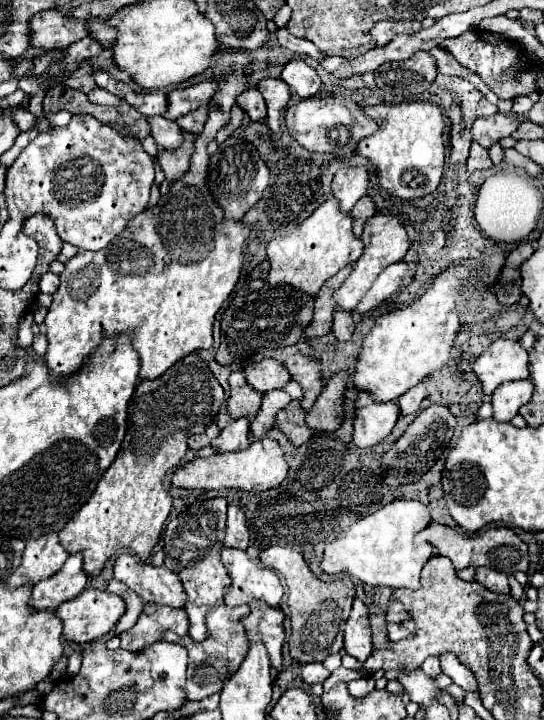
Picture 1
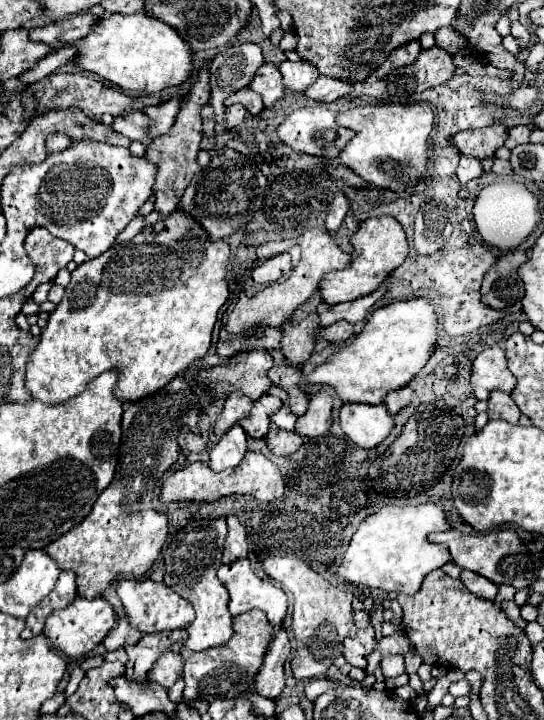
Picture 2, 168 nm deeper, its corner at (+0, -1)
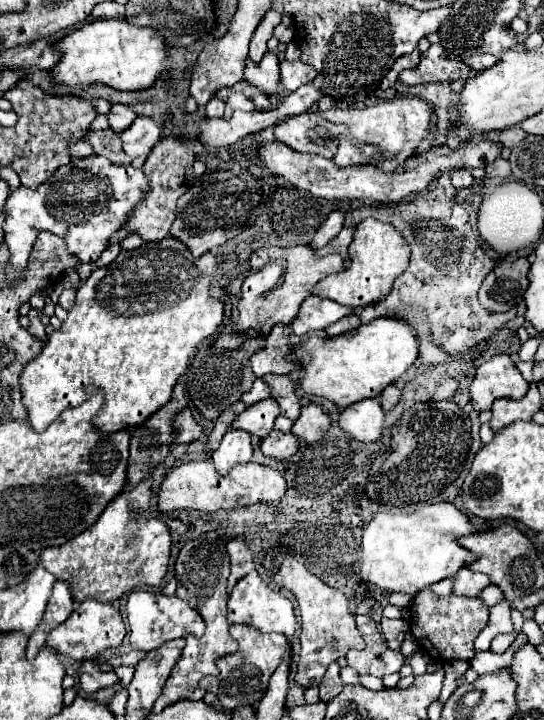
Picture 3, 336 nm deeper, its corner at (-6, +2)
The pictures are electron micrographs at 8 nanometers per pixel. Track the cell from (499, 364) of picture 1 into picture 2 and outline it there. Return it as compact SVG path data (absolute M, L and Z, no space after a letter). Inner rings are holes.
M494 345L482 351L472 365L472 391L476 399L488 399L490 391L512 391L516 385L516 377L508 369L506 353L502 347Z

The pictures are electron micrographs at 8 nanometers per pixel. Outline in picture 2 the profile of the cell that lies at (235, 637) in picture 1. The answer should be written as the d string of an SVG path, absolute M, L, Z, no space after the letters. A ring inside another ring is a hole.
M246 611L242 615L236 615L232 619L234 633L228 643L210 647L204 651L192 651L188 647L182 647L180 653L186 661L184 665L184 701L214 701L214 699L234 699L248 687L248 683L254 679L254 675L260 669L264 651L268 649L268 639L272 637L272 627L266 621L266 615L262 611Z

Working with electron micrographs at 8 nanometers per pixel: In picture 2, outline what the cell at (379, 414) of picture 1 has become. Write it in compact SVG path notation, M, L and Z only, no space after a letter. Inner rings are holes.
M344 403L340 409L342 431L362 449L382 443L394 429L394 419L384 405Z

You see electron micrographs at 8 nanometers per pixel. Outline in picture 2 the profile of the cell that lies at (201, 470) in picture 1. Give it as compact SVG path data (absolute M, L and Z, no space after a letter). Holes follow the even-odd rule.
M246 451L240 465L236 465L232 469L224 469L220 473L212 471L208 463L196 461L192 465L178 469L174 475L170 475L164 481L162 491L160 491L160 501L162 503L182 501L182 499L184 501L214 501L214 499L220 499L220 497L232 495L232 493L252 495L258 501L272 501L272 499L282 497L284 481L282 481L278 465L274 461L270 461L262 451Z

